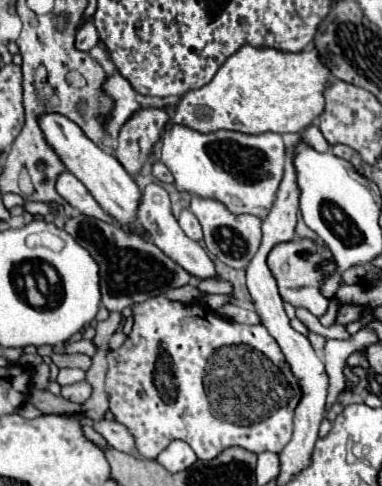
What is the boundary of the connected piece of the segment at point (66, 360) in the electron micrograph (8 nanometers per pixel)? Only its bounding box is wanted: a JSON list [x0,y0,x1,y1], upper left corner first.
[51,355,91,371]

